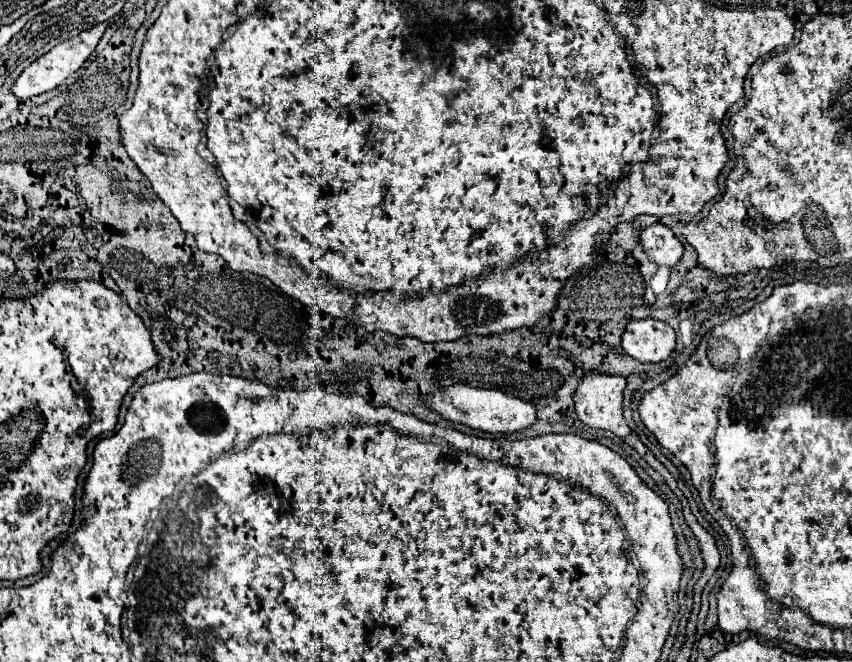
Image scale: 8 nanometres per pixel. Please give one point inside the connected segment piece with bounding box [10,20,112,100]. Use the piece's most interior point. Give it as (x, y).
(44, 74)

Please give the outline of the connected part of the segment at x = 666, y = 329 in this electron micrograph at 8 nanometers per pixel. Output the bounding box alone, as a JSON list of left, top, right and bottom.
[622,320,676,364]

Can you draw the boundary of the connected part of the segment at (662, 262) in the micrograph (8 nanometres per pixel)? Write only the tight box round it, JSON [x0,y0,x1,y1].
[640,222,684,268]

